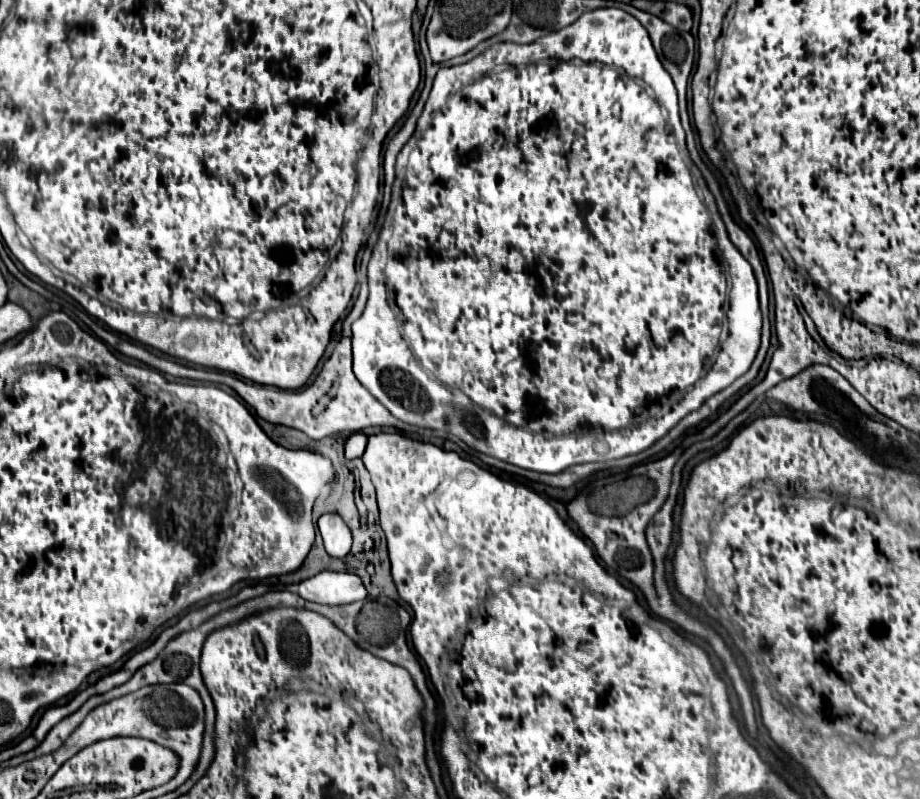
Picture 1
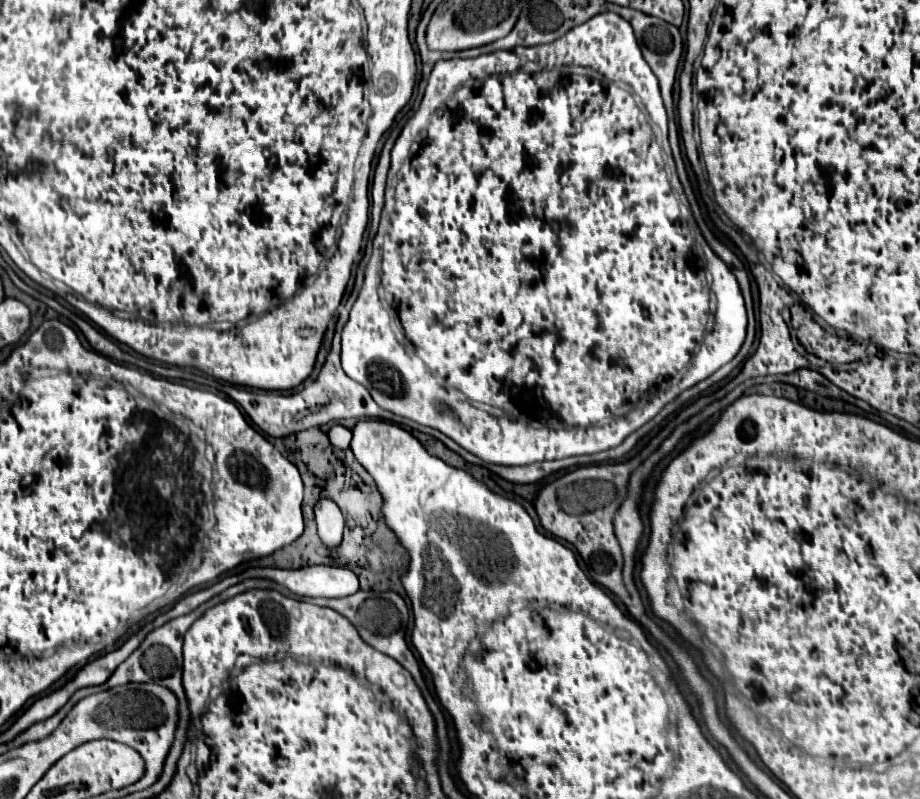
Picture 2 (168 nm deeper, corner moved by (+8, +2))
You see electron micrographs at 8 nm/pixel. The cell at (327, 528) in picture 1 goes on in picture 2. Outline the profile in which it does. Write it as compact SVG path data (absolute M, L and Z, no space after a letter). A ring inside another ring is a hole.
M321 500L315 506L315 522L317 522L317 534L321 542L327 548L337 548L343 538L343 516L339 506L333 500Z

